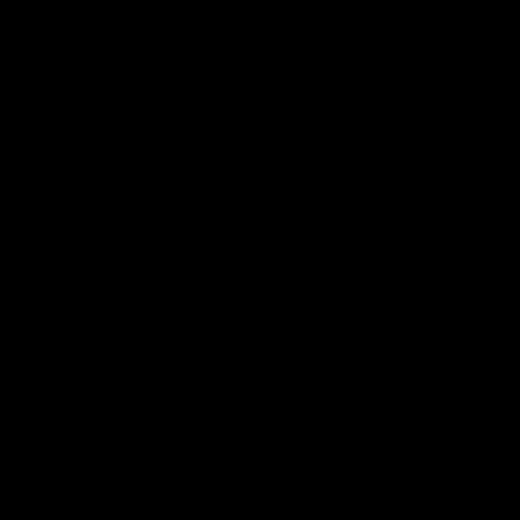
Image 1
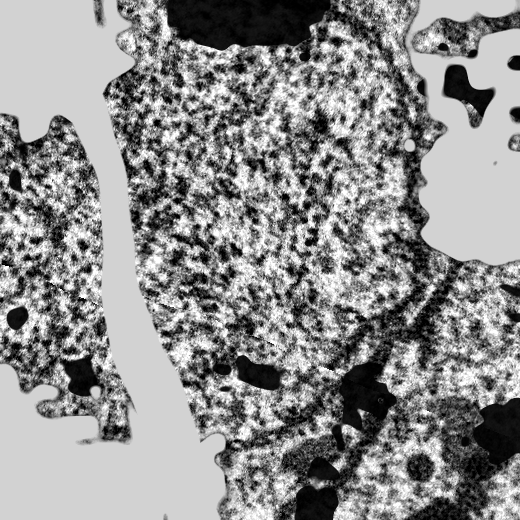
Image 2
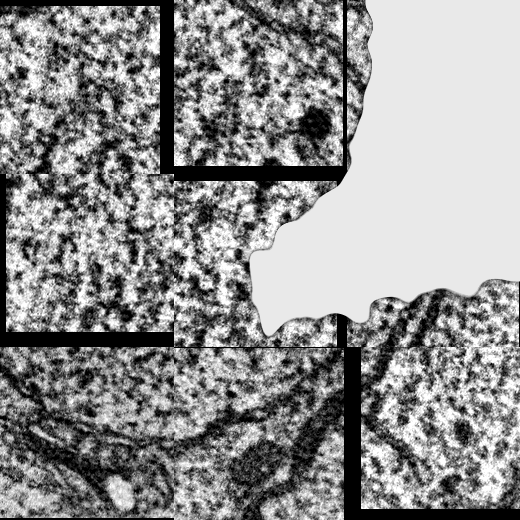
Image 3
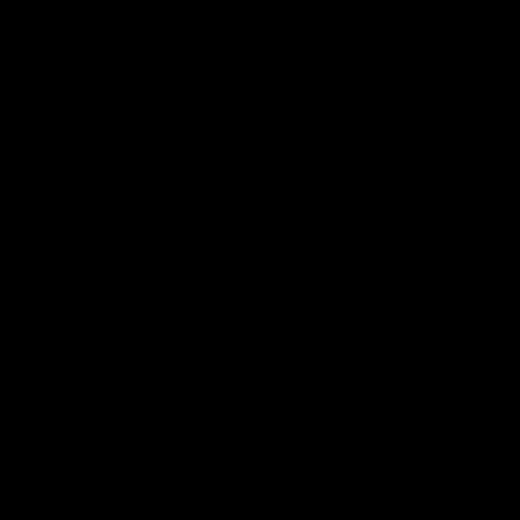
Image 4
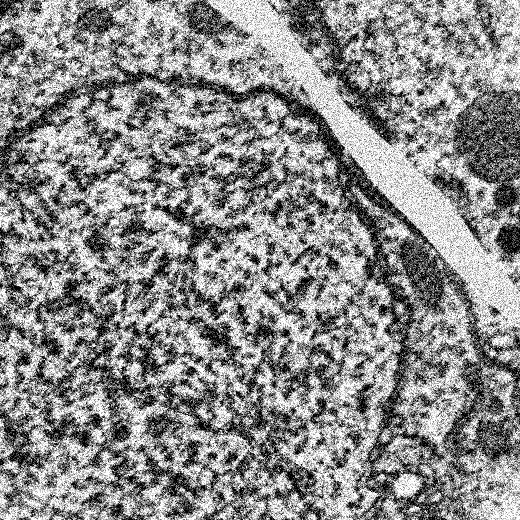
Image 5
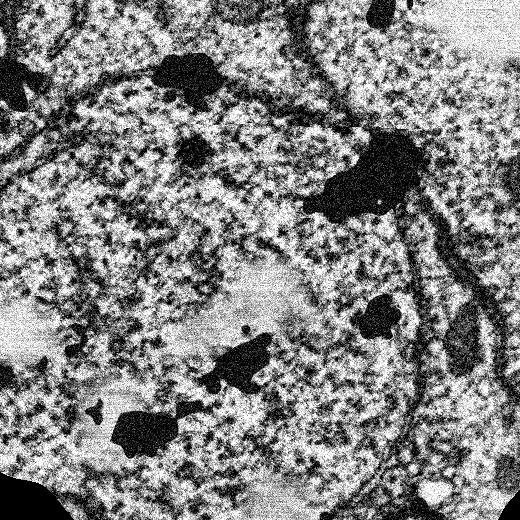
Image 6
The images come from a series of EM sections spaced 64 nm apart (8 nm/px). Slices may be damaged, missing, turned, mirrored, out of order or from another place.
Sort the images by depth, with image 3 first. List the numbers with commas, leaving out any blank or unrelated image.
3, 6, 2, 5

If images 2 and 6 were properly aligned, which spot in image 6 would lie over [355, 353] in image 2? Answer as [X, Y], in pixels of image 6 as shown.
[413, 222]

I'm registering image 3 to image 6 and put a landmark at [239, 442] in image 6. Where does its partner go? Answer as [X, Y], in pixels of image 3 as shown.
[83, 289]

